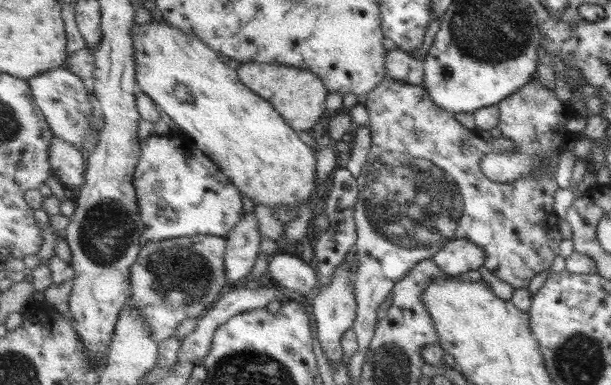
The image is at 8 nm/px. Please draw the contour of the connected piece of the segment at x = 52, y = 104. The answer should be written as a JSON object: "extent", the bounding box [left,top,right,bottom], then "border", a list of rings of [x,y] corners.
{"extent":[28,67,98,150],"border":[[[66,67],[43,72],[28,80],[39,109],[46,115],[54,135],[67,141],[79,150],[83,150],[86,135],[92,133],[92,111],[98,110],[96,99],[92,99],[92,91],[87,89],[81,77],[71,73]]]}

